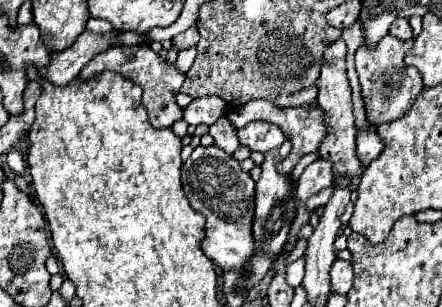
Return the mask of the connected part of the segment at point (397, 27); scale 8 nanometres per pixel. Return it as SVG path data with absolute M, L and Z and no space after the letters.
M396 20L396 24L392 24L390 34L398 40L410 40L412 38L412 28L408 24L408 20Z

